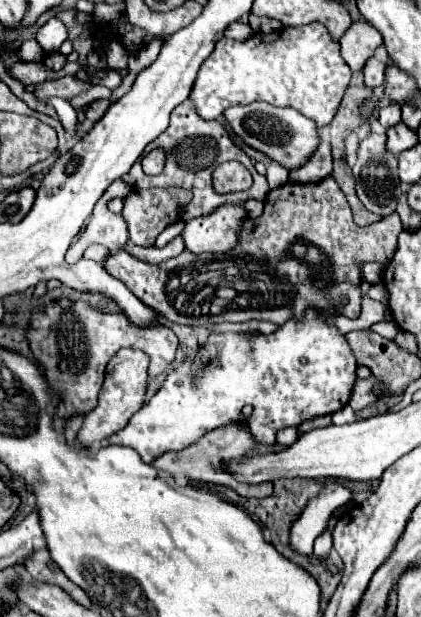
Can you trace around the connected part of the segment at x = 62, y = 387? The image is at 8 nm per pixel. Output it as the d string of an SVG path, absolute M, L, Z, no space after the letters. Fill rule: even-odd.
M63 299L33 313L29 343L35 359L47 369L47 383L61 395L67 419L77 413L89 413L97 405L105 365L121 347L139 349L149 355L149 377L161 375L173 363L179 347L177 335L165 325L157 325L157 329L133 329L123 313L101 313L81 301L71 303L67 309Z

